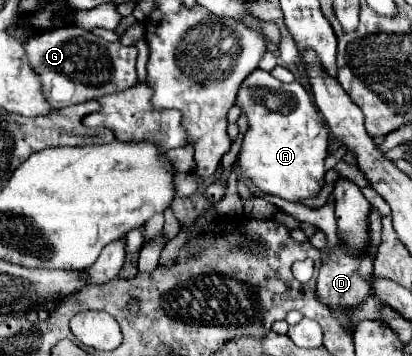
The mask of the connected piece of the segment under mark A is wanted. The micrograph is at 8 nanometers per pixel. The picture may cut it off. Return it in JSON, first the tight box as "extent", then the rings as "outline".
{"extent":[235,69,329,203],"outline":[[[255,69],[243,81],[237,103],[247,113],[249,131],[245,133],[235,171],[263,191],[293,203],[317,197],[325,185],[329,129],[303,85],[297,81],[287,85],[267,71]]]}

